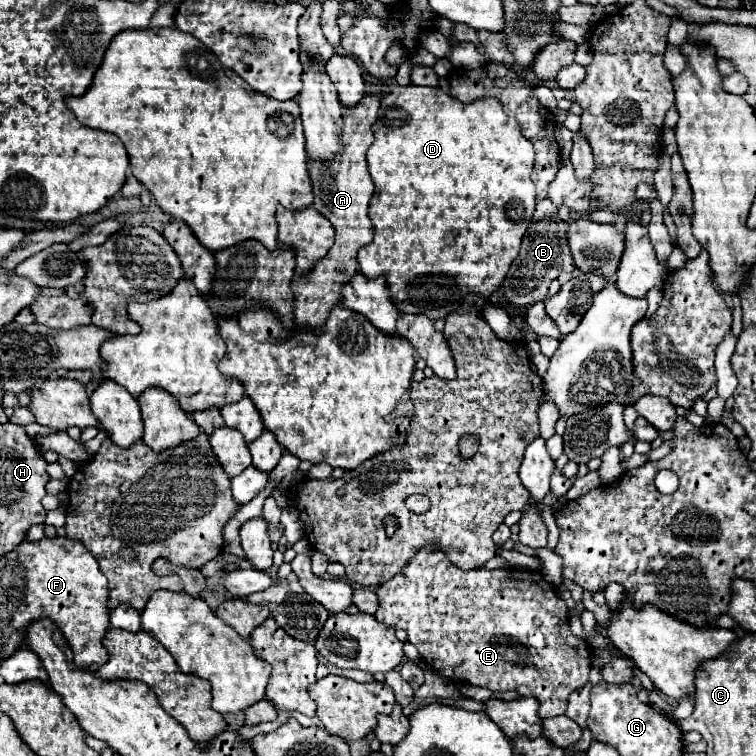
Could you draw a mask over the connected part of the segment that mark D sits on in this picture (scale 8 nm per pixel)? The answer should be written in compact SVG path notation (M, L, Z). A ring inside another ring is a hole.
M408 83L408 85L396 85L394 91L390 91L382 99L378 119L372 131L374 131L374 143L368 149L368 169L376 185L376 191L370 201L368 217L372 219L372 225L374 225L374 239L372 243L360 247L358 251L360 271L370 279L378 275L386 277L388 291L390 291L390 297L398 313L422 313L430 317L432 321L446 319L446 315L458 311L462 305L462 299L468 293L480 293L484 297L490 297L500 287L504 275L508 273L510 263L516 259L520 251L520 241L530 225L534 205L536 205L536 189L534 189L534 183L530 181L530 173L534 165L534 149L532 149L532 143L520 133L518 121L508 117L502 109L502 103L494 97L484 97L484 99L474 99L472 103L462 103L454 99L452 95L444 93L440 87L422 87L422 85Z

